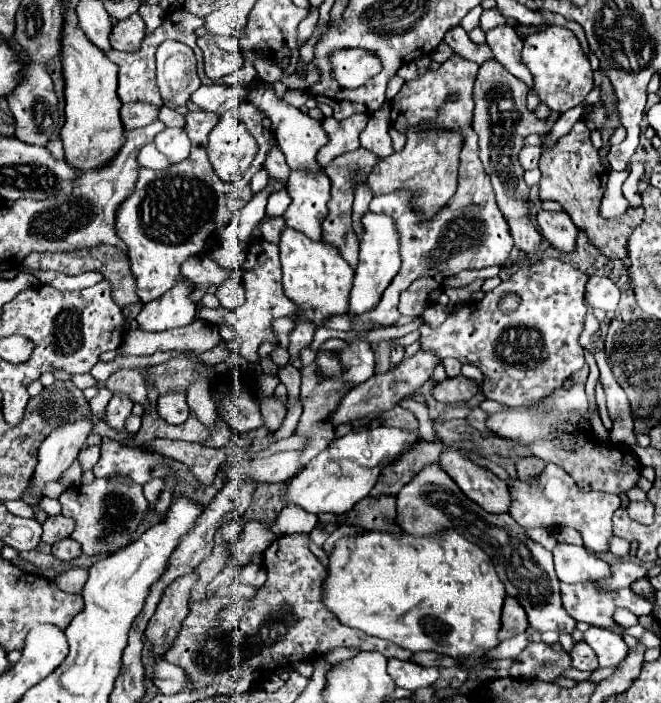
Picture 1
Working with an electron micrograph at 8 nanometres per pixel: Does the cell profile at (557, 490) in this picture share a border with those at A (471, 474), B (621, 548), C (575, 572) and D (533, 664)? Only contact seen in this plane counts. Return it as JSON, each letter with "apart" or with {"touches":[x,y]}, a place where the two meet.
{"A":{"touches":[511,497]},"B":{"touches":[607,542]},"C":{"touches":[589,550]},"D":"apart"}

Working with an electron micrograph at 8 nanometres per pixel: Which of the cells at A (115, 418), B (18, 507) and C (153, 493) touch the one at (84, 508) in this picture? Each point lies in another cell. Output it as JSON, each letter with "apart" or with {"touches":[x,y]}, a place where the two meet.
{"A":"apart","B":"apart","C":{"touches":[144,496]}}

